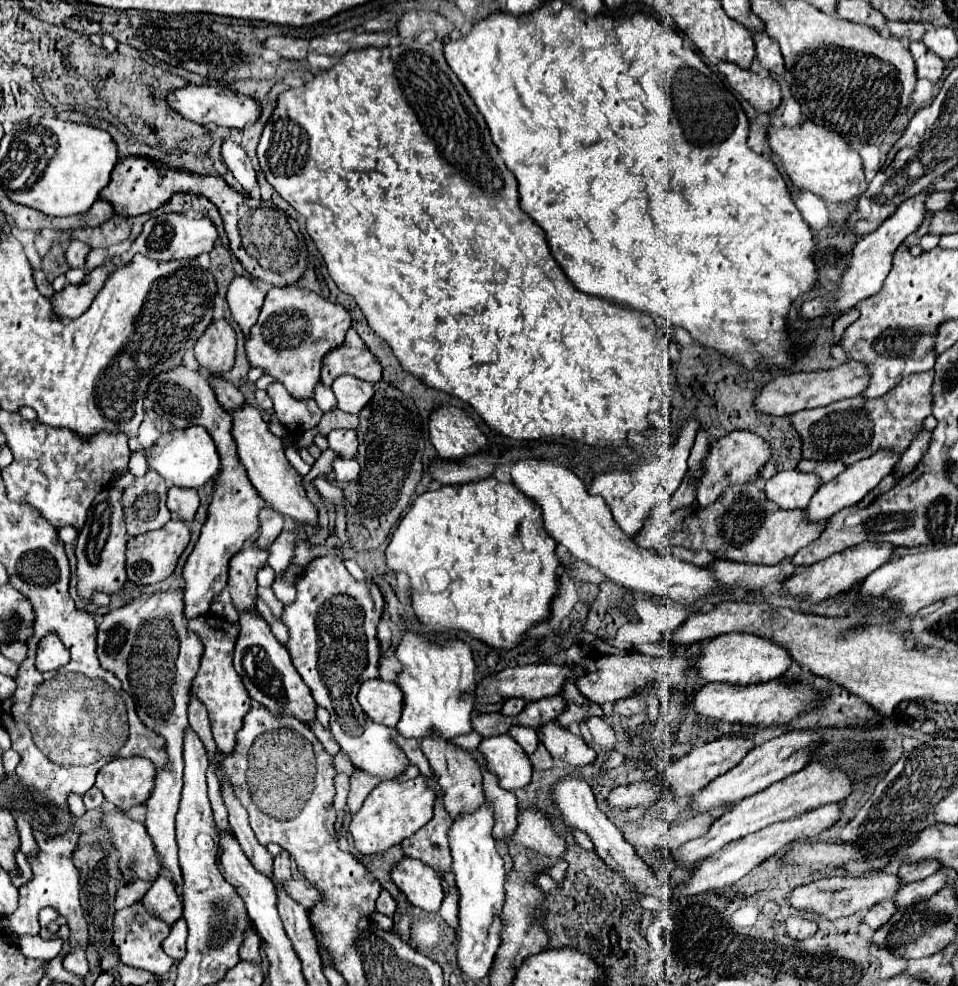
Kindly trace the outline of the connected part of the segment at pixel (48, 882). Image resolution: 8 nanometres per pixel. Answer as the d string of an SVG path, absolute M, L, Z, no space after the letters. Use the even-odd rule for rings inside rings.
M35 831L33 835L41 849L37 859L29 859L31 867L33 867L33 879L19 889L17 909L13 913L5 915L3 919L9 921L15 935L37 935L39 933L37 913L43 907L53 907L59 911L59 915L67 917L67 921L69 921L71 947L81 945L85 949L85 917L83 917L83 909L79 903L79 873L71 861L71 853L77 845L77 833L67 833L59 839L47 839L45 833L39 833L39 831Z

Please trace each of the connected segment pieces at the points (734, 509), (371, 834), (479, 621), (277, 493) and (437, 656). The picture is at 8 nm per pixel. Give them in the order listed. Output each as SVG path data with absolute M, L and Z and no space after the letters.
M743 483L743 485L731 485L723 491L723 495L709 507L691 505L685 511L675 513L679 517L679 541L677 545L685 545L687 549L707 549L717 557L729 559L729 561L743 561L743 563L757 563L757 565L769 565L769 563L781 563L783 559L789 559L795 555L801 547L815 541L827 527L827 519L823 521L809 521L805 509L781 509L773 501L765 497L765 491L755 483Z
M417 775L409 781L381 781L353 815L349 833L359 853L381 853L417 833L431 817L437 793L427 785L427 777Z
M483 479L477 483L467 483L467 485L457 485L457 487L445 485L439 491L427 491L427 493L419 495L415 499L413 507L407 511L407 515L399 521L399 527L393 533L391 543L387 545L387 567L393 573L403 571L409 575L409 579L411 579L411 605L413 605L415 617L419 619L421 625L427 627L429 633L465 631L471 637L487 643L493 649L509 651L527 639L527 631L531 629L531 625L541 623L541 621L549 619L549 615L551 615L551 601L557 595L557 581L559 581L559 567L561 567L561 561L555 553L555 547L557 547L555 539L543 527L541 507L537 507L537 503L533 499L525 497L513 483L499 483L497 479Z
M245 405L243 409L231 415L233 415L233 439L237 441L239 459L247 469L247 477L255 487L255 491L261 495L261 499L281 515L291 517L301 525L317 527L317 507L307 499L303 489L303 479L287 461L281 439L277 439L269 431L267 423L261 419L261 413L251 405Z
M405 631L401 645L397 647L397 659L405 665L405 671L399 673L397 685L401 687L405 695L405 709L401 715L401 721L397 723L397 731L403 737L411 739L423 739L429 735L439 735L443 739L453 739L457 735L467 735L473 731L471 727L471 715L473 715L473 693L475 693L475 663L471 657L471 649L467 643L457 639L445 639L437 641L427 635L417 635L411 631Z

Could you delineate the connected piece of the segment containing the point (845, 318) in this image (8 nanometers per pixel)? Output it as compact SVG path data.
M853 308L849 313L841 315L838 319L834 322L833 331L834 331L834 343L839 345L841 337L845 331L845 329L855 322L859 317L859 312L856 308Z

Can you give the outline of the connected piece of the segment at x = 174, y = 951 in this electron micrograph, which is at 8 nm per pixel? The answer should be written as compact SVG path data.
M179 919L173 927L169 937L163 941L163 951L173 957L175 961L179 961L185 955L185 939L187 939L187 927L185 927L185 919Z

